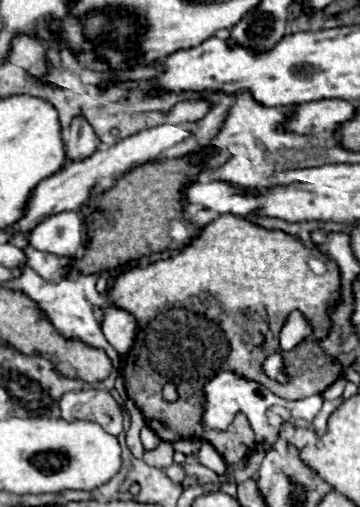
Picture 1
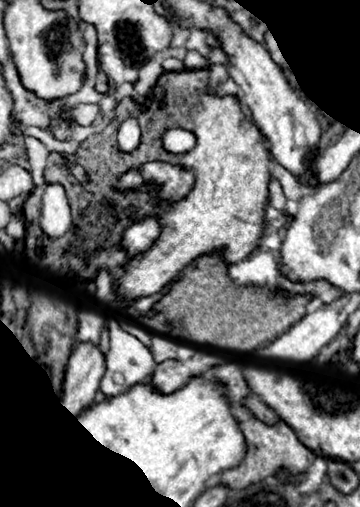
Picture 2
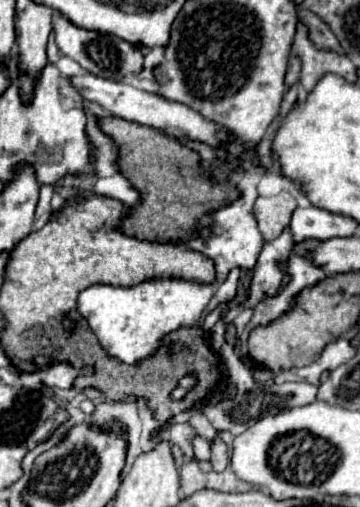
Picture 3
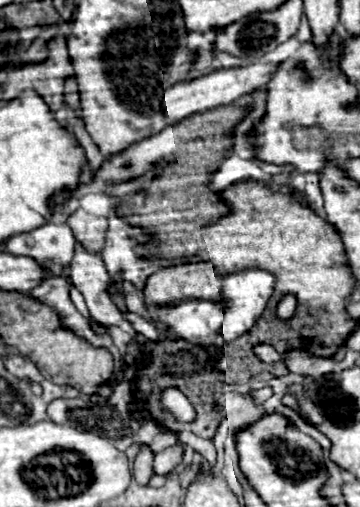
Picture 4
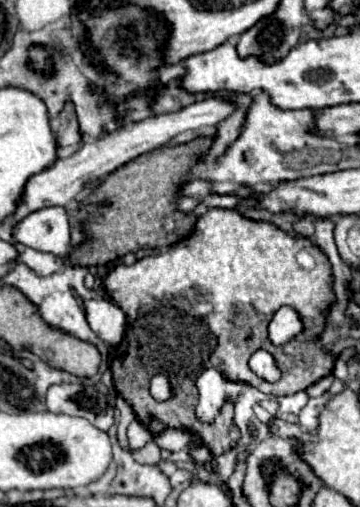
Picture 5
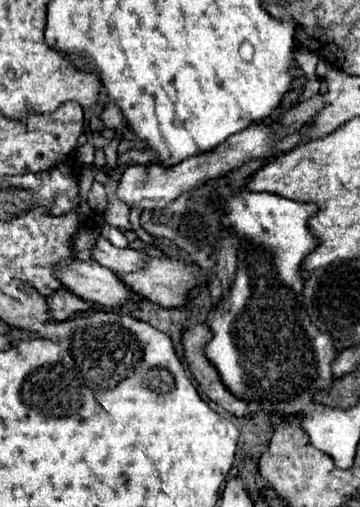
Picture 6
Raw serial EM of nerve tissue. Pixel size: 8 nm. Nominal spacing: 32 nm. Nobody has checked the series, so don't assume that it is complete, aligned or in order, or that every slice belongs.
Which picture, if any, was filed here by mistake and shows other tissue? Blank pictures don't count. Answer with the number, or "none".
6

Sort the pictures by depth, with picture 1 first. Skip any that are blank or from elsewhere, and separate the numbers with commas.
1, 5, 2, 4, 3

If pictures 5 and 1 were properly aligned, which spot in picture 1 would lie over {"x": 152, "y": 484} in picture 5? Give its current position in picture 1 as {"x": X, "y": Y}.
{"x": 165, "y": 489}

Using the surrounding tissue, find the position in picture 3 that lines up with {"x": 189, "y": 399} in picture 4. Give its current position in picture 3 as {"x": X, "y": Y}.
{"x": 174, "y": 382}

